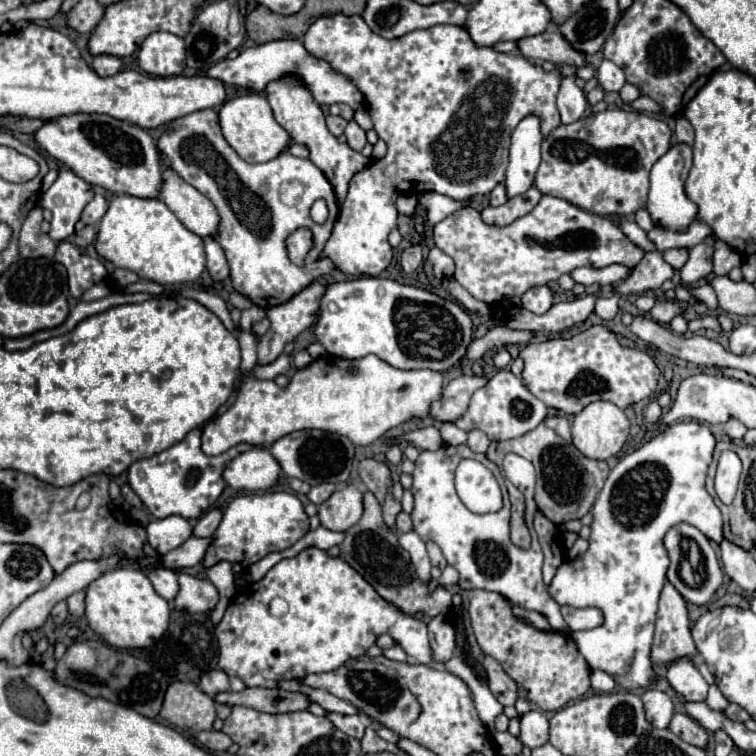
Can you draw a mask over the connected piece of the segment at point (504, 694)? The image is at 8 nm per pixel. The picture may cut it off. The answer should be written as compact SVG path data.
M485 656L483 668L487 672L487 682L493 692L493 696L503 706L515 706L517 702L517 684L505 674L505 670L499 666L499 662L491 656Z

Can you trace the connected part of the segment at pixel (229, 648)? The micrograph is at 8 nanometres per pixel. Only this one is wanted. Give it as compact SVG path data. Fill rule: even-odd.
M319 548L303 550L299 556L275 564L265 574L265 578L243 590L243 606L239 604L239 598L235 598L231 606L227 606L223 620L215 628L215 636L219 640L221 670L229 678L239 676L247 686L263 686L263 688L275 688L277 680L293 680L303 678L305 674L336 670L347 660L363 656L365 650L375 644L379 634L391 634L393 640L399 642L399 646L411 658L415 658L421 664L431 664L427 626L421 620L401 614L391 602L379 598L373 586L367 584L359 572L351 570L347 562L343 562L341 558L329 558ZM277 596L289 604L289 612L281 618L275 618L269 612L269 602Z

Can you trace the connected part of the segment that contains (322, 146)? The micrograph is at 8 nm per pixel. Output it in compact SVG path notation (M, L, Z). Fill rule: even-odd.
M283 78L279 82L271 82L267 86L267 100L273 108L275 120L287 130L287 134L293 138L293 142L303 144L309 148L309 160L321 168L321 172L329 178L329 182L335 188L335 196L337 196L337 204L343 206L343 200L347 196L347 188L349 188L349 180L361 172L363 168L367 168L371 164L371 158L365 158L363 154L347 148L345 144L341 144L325 126L325 116L321 106L313 100L311 92L297 80L297 78Z

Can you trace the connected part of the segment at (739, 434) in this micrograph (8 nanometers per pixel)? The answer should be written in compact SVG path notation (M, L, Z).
M729 420L729 422L725 422L725 424L723 424L723 430L725 430L727 436L729 436L731 440L735 440L735 442L739 442L739 440L745 436L745 432L747 432L747 428L745 428L739 420Z

